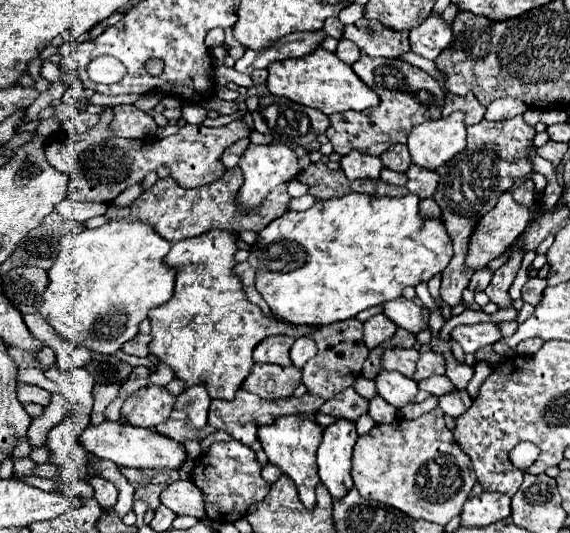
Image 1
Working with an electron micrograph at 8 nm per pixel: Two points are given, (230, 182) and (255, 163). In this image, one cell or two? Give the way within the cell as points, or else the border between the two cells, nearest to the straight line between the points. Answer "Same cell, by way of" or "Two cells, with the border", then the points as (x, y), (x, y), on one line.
Two cells, with the border (239, 166), (241, 168), (241, 171), (244, 173), (245, 178), (244, 185), (241, 185), (241, 190), (239, 191), (237, 197), (237, 205), (241, 208)

